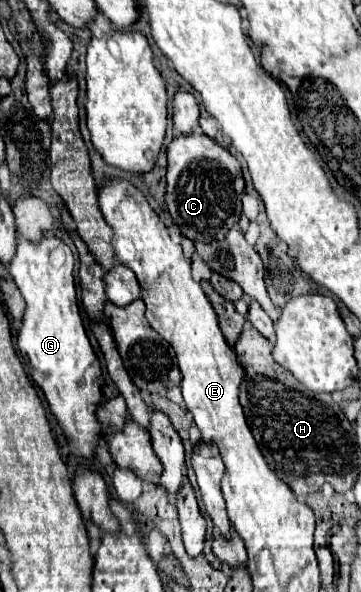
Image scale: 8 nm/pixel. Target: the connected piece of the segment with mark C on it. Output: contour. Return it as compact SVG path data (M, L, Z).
M178 91L174 95L172 107L174 129L184 135L176 137L168 145L168 173L166 173L168 211L184 237L200 243L220 241L224 239L228 229L232 229L238 223L242 213L244 177L240 163L230 151L224 151L214 139L194 133L200 111L192 93Z

